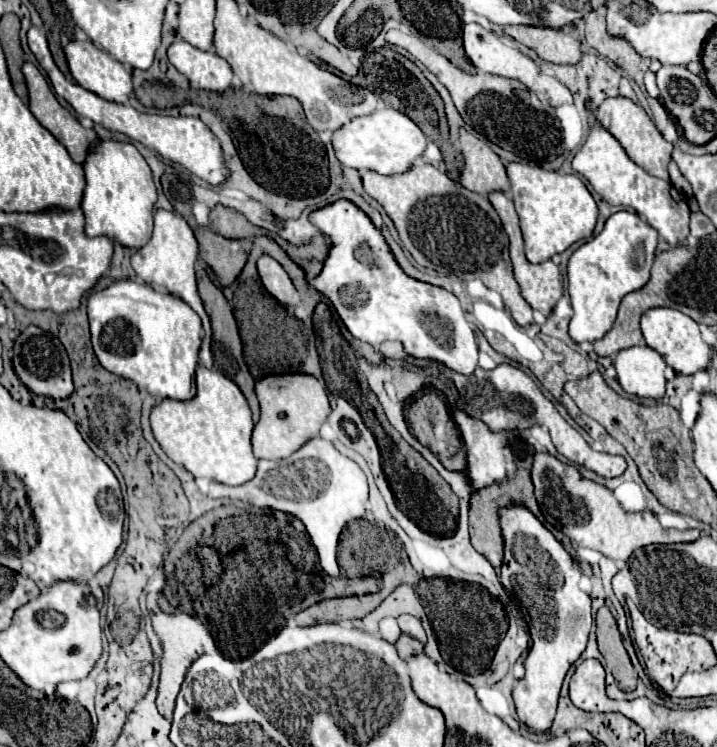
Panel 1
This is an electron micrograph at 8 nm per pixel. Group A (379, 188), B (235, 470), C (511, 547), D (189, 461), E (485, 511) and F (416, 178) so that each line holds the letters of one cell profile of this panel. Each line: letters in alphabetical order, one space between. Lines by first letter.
A F
B D
C
E

